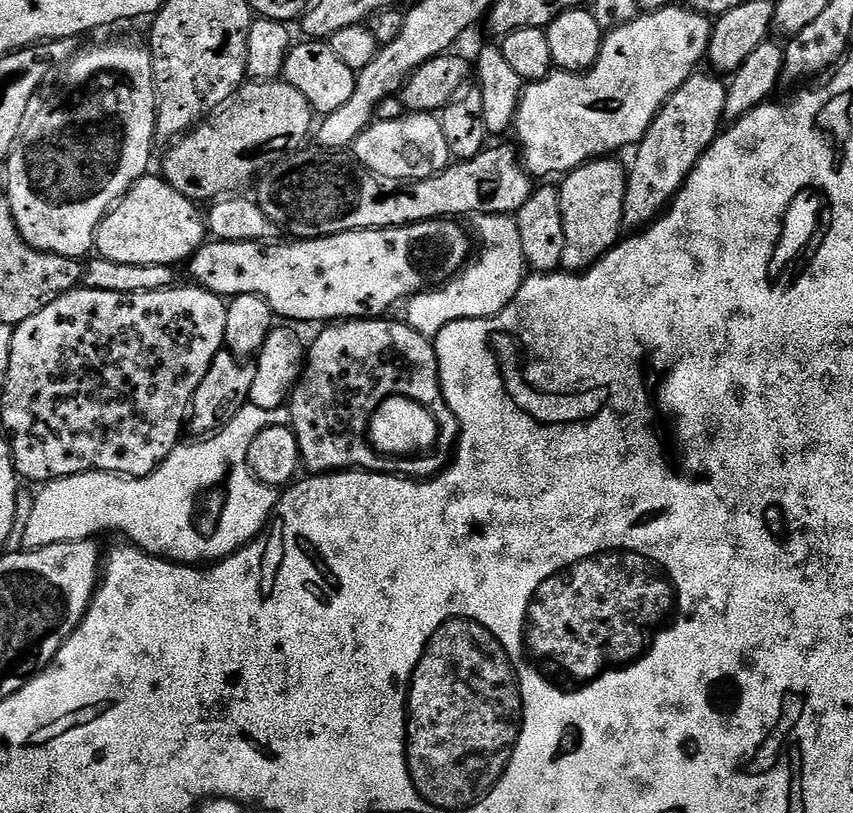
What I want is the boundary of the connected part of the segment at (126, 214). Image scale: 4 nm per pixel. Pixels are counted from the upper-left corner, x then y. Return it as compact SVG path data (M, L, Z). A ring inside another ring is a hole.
M159 175L144 176L98 226L95 251L103 259L119 264L183 265L206 243L206 220L196 208L193 200L178 194Z

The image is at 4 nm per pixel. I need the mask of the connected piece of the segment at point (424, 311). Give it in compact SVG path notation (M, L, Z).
M480 216L476 222L475 235L479 247L480 244L484 247L480 252L480 260L473 259L451 280L419 292L407 301L406 323L424 336L435 338L442 326L455 320L486 320L489 316L496 316L512 301L514 294L518 294L520 285L526 279L522 240L518 238L515 219L512 216Z

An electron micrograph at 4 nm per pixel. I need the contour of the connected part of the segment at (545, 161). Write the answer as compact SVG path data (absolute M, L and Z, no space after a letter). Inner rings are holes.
M687 6L659 8L657 12L642 14L630 26L605 35L598 62L587 72L553 71L544 80L531 81L525 87L520 106L516 111L515 143L524 168L533 178L548 176L551 172L567 174L590 160L620 154L623 148L631 149L640 143L662 106L705 63L708 43L712 37L713 21Z

